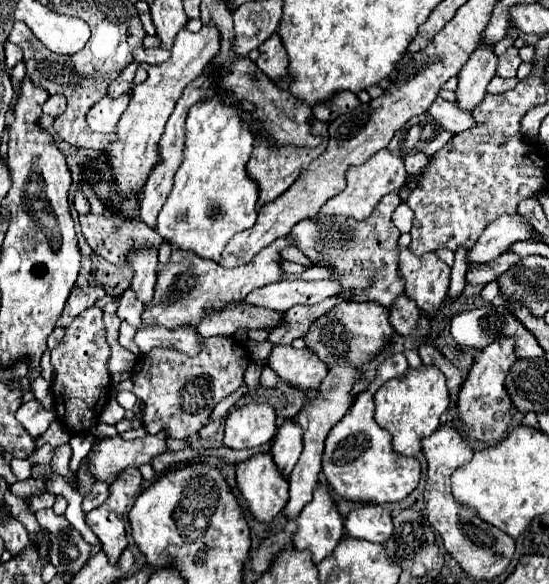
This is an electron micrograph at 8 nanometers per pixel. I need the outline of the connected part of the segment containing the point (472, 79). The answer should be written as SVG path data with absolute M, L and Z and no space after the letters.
M479 45L459 73L459 87L457 87L459 107L473 111L473 107L485 97L485 87L495 77L495 69L497 69L497 55L493 53L493 47L483 49L483 45Z

